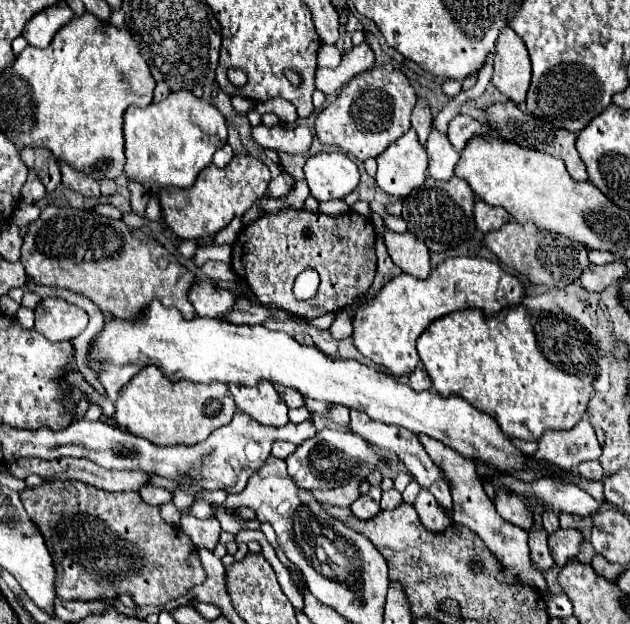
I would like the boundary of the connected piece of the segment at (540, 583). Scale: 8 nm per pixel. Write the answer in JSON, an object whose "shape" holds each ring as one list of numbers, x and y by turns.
{"shape":[[418,434,418,440,420,444,424,446,424,450,428,452,430,460,440,466,444,470,444,474,448,476,450,480,450,486,452,486,452,498,454,498,454,522,456,524,464,524,466,528,472,528,472,532,476,532,484,544,498,556,498,560,504,564,504,574,498,574,500,582,520,582,520,584,532,584,534,588,538,588,542,594,546,590,546,580,544,580,544,574,536,572,532,568,532,562,530,562,530,550,528,550,528,534,524,528,520,526,514,526,510,524,508,520,504,520,494,504,490,502,490,498,486,496,480,480,478,480,478,474,476,474,476,466,474,462,458,456,456,452,452,452,448,446,444,446,442,442,436,442,424,434]]}

